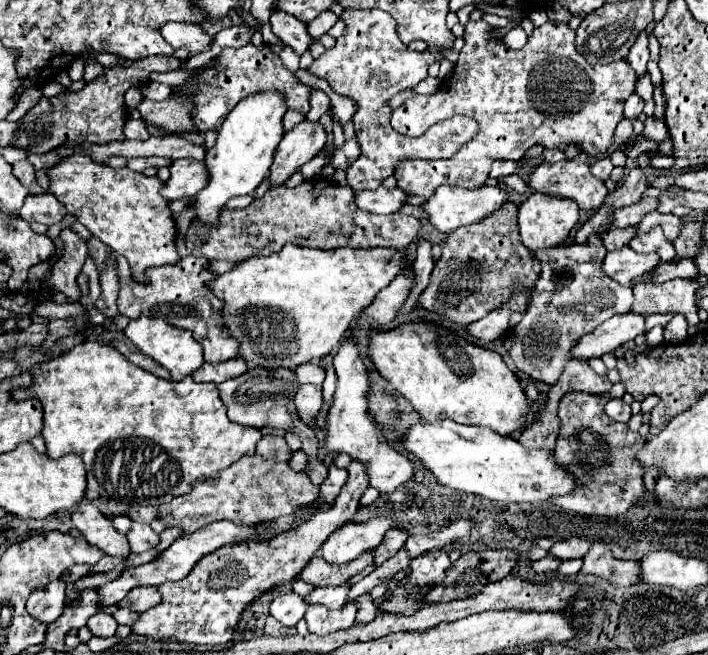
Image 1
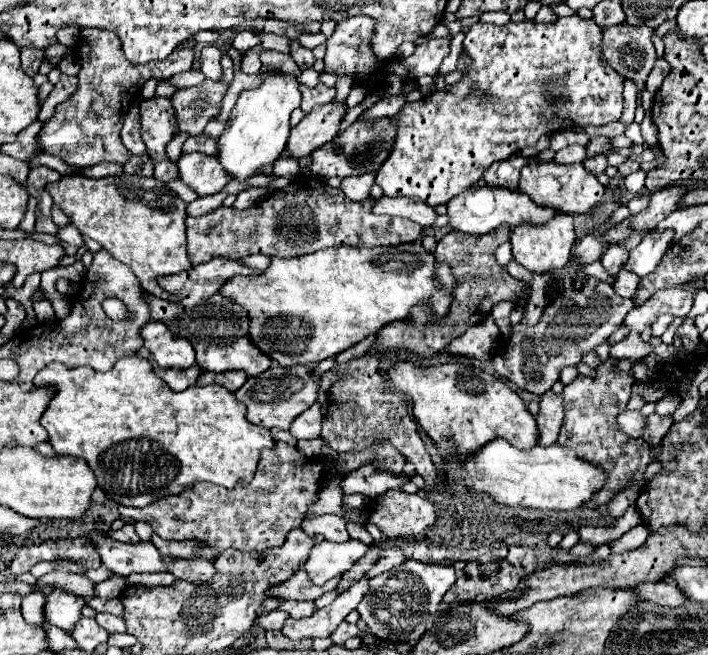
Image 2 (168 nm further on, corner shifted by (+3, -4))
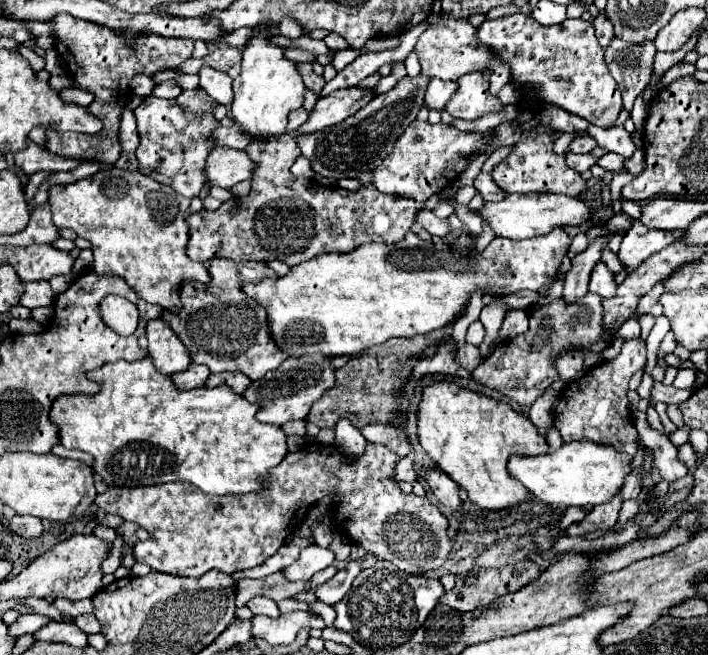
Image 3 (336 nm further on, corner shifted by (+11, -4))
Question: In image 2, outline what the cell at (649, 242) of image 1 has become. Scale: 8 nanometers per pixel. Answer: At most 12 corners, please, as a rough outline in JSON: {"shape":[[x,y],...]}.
{"shape":[[617,243],[601,255],[601,263],[611,275],[619,273],[629,259],[629,249]]}

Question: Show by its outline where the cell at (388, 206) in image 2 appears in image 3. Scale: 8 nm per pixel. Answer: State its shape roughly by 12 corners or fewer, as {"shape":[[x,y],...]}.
{"shape":[[419,211],[417,221],[437,237],[451,233],[449,221],[433,211]]}

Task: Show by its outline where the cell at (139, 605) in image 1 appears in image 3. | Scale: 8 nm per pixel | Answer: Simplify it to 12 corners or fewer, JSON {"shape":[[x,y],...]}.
{"shape":[[55,599],[61,613],[77,617],[81,613],[93,613],[89,599],[67,601]]}

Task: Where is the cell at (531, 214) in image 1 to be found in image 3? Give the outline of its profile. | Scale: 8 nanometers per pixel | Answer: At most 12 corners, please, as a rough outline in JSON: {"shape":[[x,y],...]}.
{"shape":[[563,229],[325,253],[247,283],[291,357],[359,355],[543,293]]}

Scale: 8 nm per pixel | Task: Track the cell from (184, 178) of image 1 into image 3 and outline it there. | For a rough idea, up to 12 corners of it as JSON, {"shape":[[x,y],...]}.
{"shape":[[215,147],[207,161],[213,187],[231,189],[251,179],[245,151]]}

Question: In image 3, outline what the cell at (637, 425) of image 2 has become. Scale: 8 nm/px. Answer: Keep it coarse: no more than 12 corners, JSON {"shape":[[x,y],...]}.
{"shape":[[635,411],[635,427],[661,477],[687,475],[677,447],[665,433],[649,429],[645,413]]}

